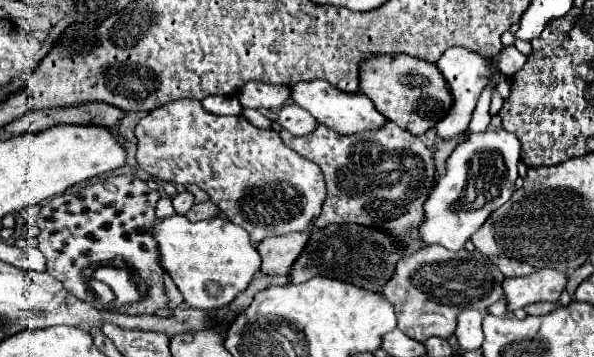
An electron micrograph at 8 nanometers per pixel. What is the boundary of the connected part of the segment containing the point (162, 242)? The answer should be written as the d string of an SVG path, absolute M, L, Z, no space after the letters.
M172 214L154 222L152 238L158 244L160 266L170 274L190 308L218 310L228 306L242 290L246 290L260 270L260 254L256 254L248 234L240 226L218 216L190 222L186 216Z

